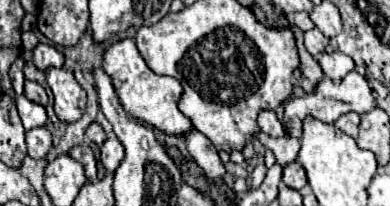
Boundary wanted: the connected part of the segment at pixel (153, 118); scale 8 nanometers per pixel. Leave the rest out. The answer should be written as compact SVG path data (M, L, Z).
M124 38L120 42L114 42L102 56L102 68L110 76L122 108L130 116L166 132L166 134L176 134L176 136L182 136L192 128L192 122L178 110L178 100L182 94L180 82L170 76L154 74L146 66L146 62L140 56L136 42L132 38Z

